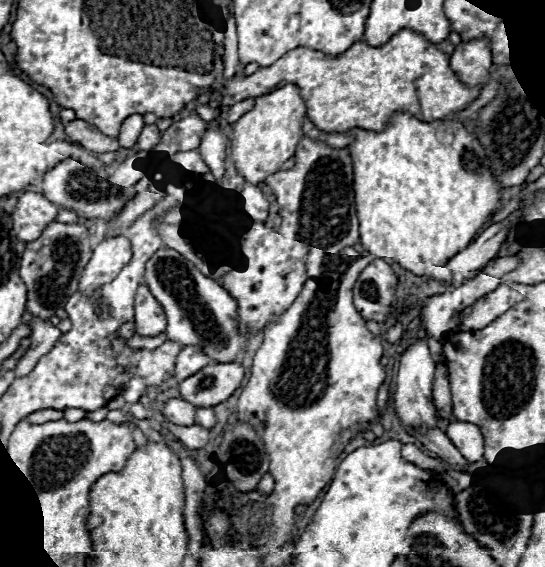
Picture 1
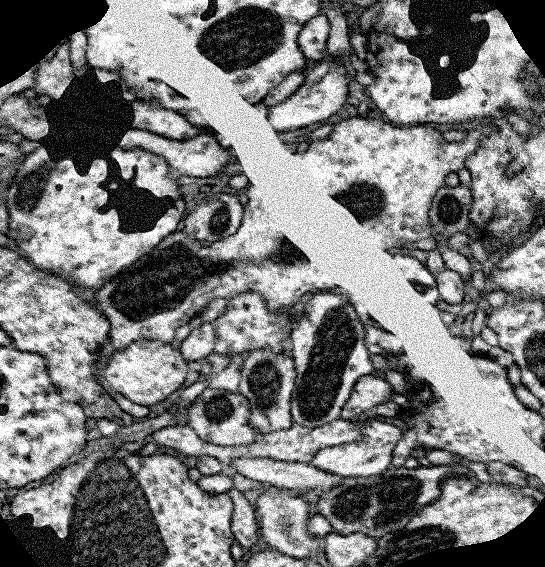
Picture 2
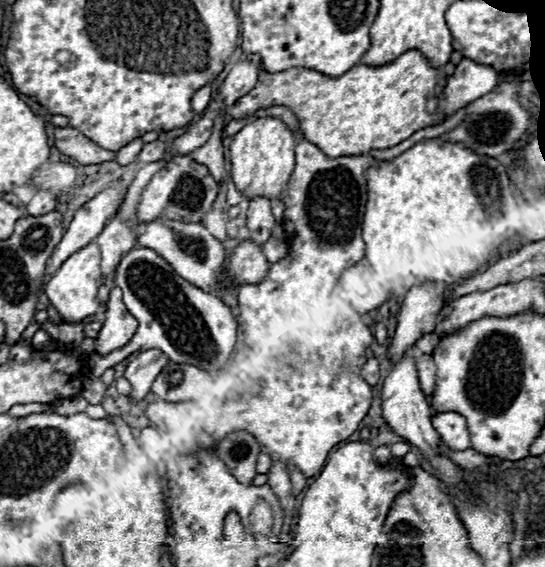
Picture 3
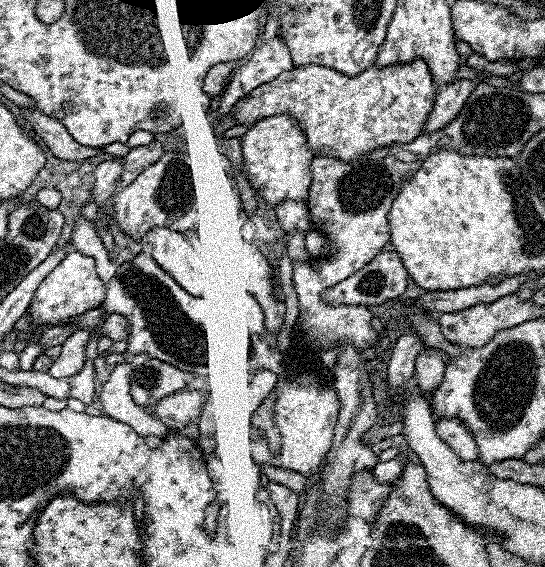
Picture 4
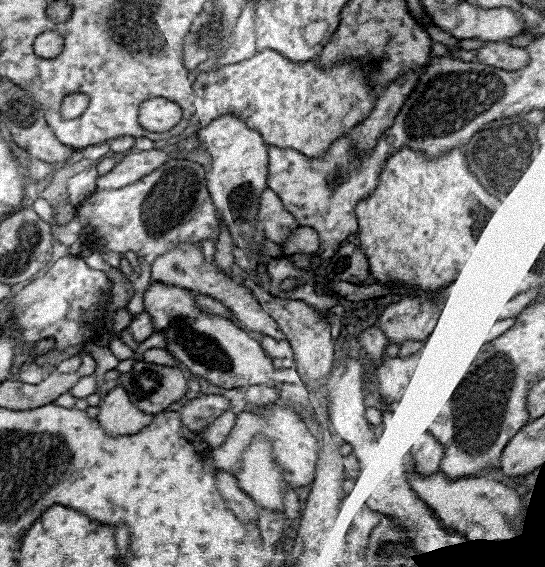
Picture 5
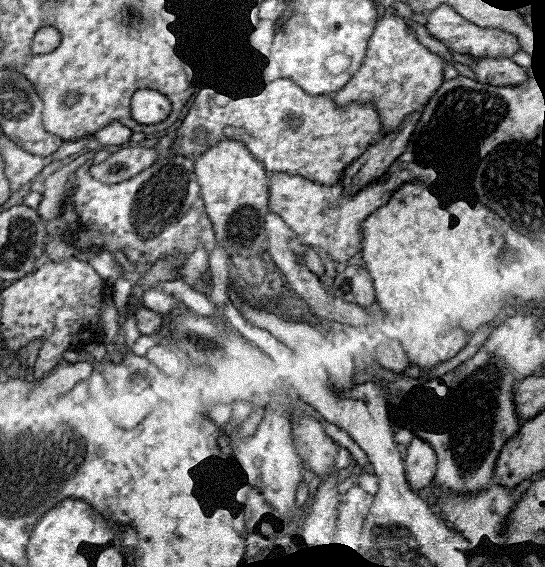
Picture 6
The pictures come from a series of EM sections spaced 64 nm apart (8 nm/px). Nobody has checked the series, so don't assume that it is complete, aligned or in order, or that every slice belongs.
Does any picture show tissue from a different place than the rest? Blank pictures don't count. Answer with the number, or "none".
none

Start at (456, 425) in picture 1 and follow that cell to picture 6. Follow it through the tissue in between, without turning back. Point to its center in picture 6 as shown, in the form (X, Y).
(420, 470)

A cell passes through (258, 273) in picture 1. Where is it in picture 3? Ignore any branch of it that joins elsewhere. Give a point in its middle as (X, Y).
(247, 266)

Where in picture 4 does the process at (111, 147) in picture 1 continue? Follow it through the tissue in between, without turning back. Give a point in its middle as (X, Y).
(50, 130)

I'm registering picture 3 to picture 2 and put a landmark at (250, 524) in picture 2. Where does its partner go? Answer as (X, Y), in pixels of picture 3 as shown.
(82, 152)

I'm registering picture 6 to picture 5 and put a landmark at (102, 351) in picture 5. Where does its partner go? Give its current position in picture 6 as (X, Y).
(101, 348)

